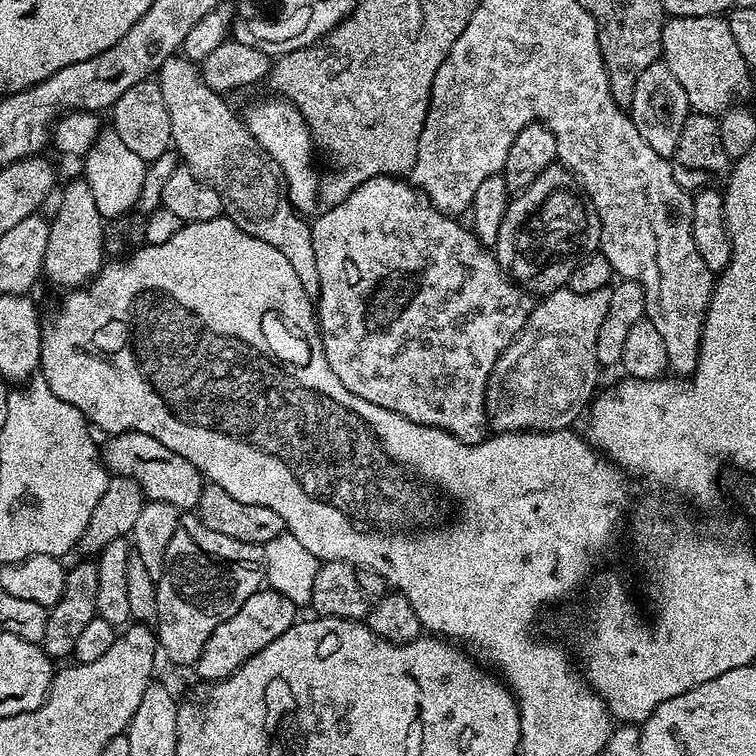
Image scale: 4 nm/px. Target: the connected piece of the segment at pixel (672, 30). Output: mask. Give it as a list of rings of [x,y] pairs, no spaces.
[[[723,15],[706,17],[673,16],[665,19],[662,30],[662,62],[678,78],[682,90],[686,90],[689,109],[702,116],[719,117],[728,108],[733,107],[735,96],[740,96],[748,88],[748,63],[742,58],[738,45],[734,42],[734,34],[730,34],[730,26]]]

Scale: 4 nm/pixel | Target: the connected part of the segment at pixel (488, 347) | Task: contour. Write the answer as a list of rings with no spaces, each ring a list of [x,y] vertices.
[[[394,176],[370,178],[364,184],[359,184],[345,200],[323,210],[325,212],[317,220],[311,221],[314,258],[318,258],[320,283],[318,338],[324,347],[326,362],[330,362],[330,370],[338,374],[338,382],[342,382],[350,394],[358,394],[358,398],[366,398],[366,402],[374,402],[374,406],[382,406],[394,414],[402,414],[402,418],[422,428],[441,428],[462,442],[481,444],[490,432],[488,411],[484,408],[488,379],[500,354],[506,351],[513,338],[526,326],[534,307],[533,297],[500,267],[495,255],[472,233],[471,227],[464,225],[463,228],[457,217],[439,212],[419,188],[403,179]]]

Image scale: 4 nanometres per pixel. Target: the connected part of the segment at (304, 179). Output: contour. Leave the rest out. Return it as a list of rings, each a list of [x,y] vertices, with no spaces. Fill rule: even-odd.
[[[283,98],[272,99],[276,100],[260,100],[257,104],[250,105],[248,113],[243,113],[242,119],[250,130],[252,137],[260,143],[260,148],[270,157],[272,163],[280,169],[284,177],[284,183],[288,189],[288,196],[292,199],[292,205],[294,205],[297,212],[308,214],[308,211],[310,211],[315,204],[318,204],[318,193],[322,179],[321,173],[319,171],[316,173],[315,170],[312,169],[312,148],[314,152],[312,132],[306,126],[306,122],[302,118],[300,111],[288,100]]]

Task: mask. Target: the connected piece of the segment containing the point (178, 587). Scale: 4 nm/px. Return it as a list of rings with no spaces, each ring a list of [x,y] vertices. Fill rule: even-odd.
[[[184,514],[178,530],[166,546],[164,573],[156,582],[158,590],[158,614],[155,633],[158,648],[176,664],[195,665],[202,654],[210,634],[226,622],[250,598],[261,591],[265,583],[264,550],[261,545],[238,542],[238,538],[226,538],[210,530],[200,521],[199,515]]]

